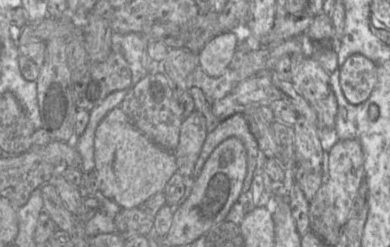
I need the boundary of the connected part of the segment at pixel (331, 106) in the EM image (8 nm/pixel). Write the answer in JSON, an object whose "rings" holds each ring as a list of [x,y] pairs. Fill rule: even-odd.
{"rings":[[[303,53],[291,55],[291,82],[316,110],[319,124],[324,130],[335,127],[338,102],[330,85],[330,74],[313,58]]]}

